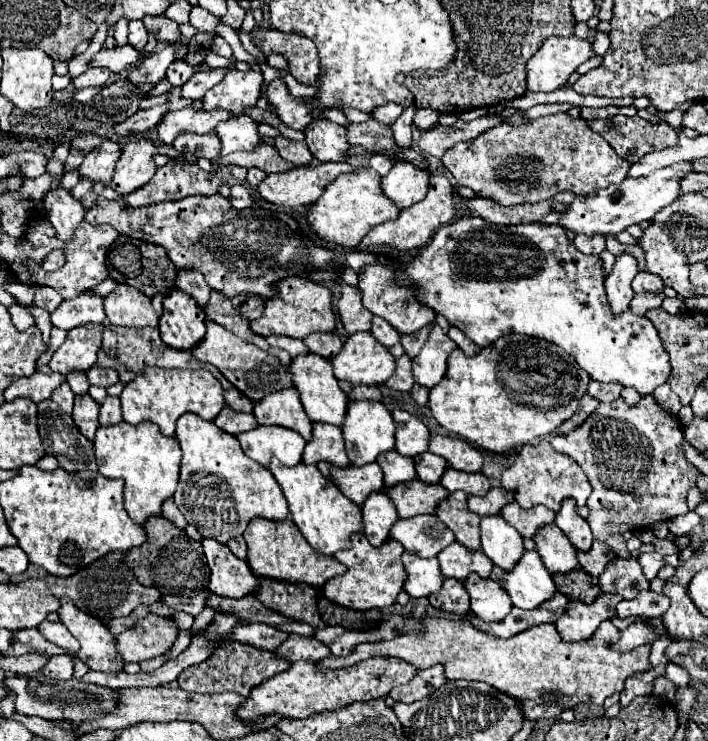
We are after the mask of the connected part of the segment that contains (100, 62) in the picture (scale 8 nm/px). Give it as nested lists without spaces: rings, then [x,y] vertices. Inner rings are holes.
[[[124,44],[124,46],[116,46],[112,50],[100,50],[92,58],[90,64],[92,66],[106,66],[118,74],[118,72],[124,72],[124,70],[138,66],[140,62],[142,62],[142,52],[130,44]]]

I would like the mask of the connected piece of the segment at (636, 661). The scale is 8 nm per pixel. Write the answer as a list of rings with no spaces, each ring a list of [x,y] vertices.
[[[426,618],[424,620],[426,632],[424,634],[402,634],[394,640],[386,642],[374,642],[374,644],[358,644],[354,652],[348,658],[336,658],[328,656],[322,660],[320,666],[326,668],[340,668],[340,666],[352,666],[366,658],[374,656],[396,656],[402,658],[416,668],[424,670],[434,664],[444,662],[446,664],[446,678],[448,680],[480,680],[496,690],[504,690],[508,696],[516,696],[524,704],[524,714],[530,718],[534,716],[534,708],[526,700],[536,700],[534,694],[546,694],[538,696],[548,700],[548,694],[574,694],[578,692],[578,702],[594,702],[604,704],[604,700],[612,694],[620,694],[624,690],[626,678],[646,672],[652,668],[650,664],[650,644],[638,646],[630,652],[612,650],[612,642],[620,640],[620,630],[610,622],[602,622],[602,626],[596,630],[596,634],[584,642],[562,642],[558,630],[554,624],[540,624],[530,630],[524,630],[512,638],[496,638],[488,636],[480,630],[476,630],[466,620],[448,620],[448,618]]]

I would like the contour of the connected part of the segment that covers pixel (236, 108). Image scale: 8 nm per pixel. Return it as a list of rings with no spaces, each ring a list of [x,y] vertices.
[[[230,68],[220,84],[216,84],[204,96],[204,110],[224,108],[240,114],[246,106],[254,106],[264,84],[264,74],[260,70],[240,72]]]

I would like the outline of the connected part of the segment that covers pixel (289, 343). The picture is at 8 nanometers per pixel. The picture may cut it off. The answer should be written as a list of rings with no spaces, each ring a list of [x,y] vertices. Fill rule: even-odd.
[[[268,336],[266,340],[268,340],[270,346],[276,346],[276,348],[286,350],[292,358],[296,358],[300,354],[308,354],[308,348],[298,338],[290,338],[290,336]]]

